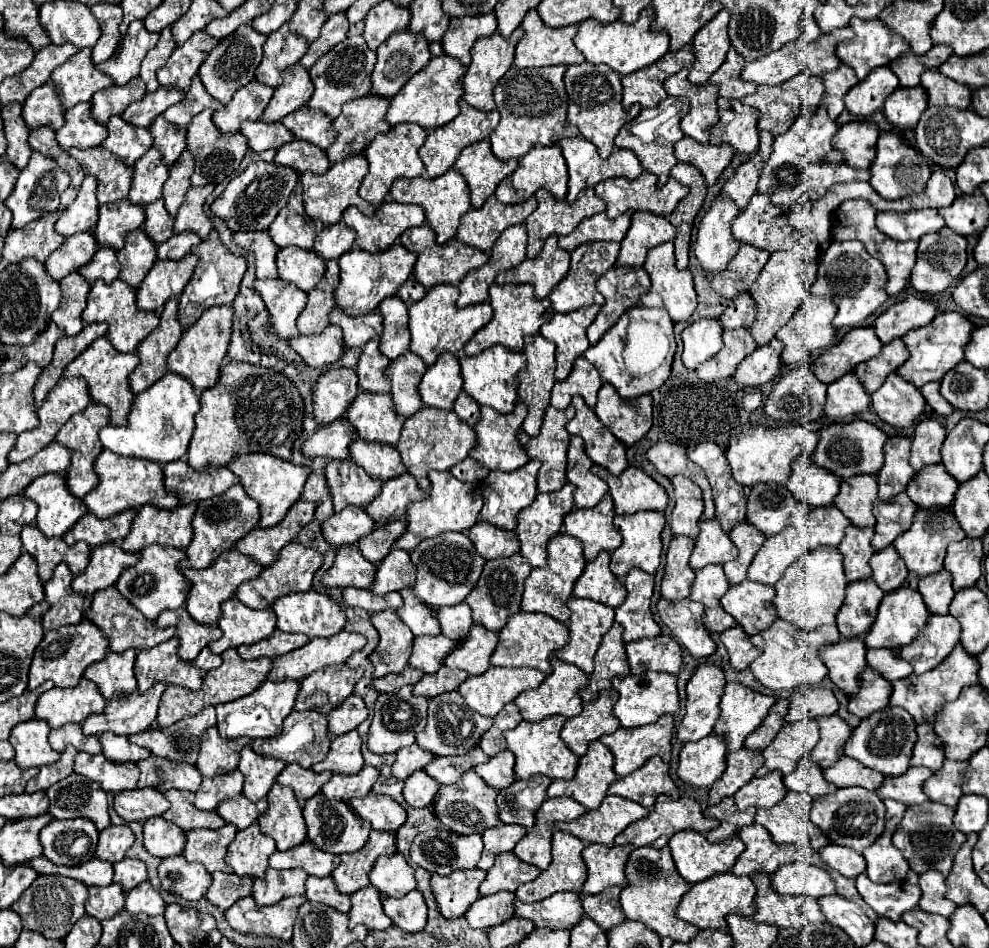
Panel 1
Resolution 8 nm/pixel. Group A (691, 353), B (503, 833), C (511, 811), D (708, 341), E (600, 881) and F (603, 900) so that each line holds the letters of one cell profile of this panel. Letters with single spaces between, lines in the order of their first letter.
A D
B
C
E
F

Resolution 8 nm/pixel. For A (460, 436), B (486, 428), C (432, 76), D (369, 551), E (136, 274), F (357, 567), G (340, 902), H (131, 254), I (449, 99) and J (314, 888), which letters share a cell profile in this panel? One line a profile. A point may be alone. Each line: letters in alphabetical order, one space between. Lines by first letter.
A
B
C I
D
E H
F
G J

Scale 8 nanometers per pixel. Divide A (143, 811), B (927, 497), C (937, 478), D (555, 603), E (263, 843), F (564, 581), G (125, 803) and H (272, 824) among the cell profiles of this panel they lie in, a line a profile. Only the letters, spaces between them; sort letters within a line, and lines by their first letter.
A G
B C
D F
E
H

